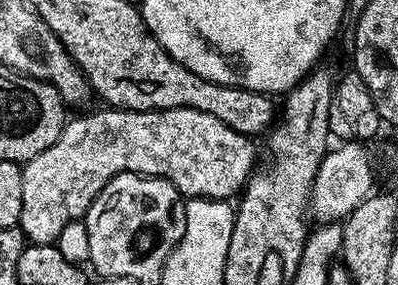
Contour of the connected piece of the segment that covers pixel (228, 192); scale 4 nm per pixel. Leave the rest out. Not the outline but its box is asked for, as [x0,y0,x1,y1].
[18,108,257,246]

